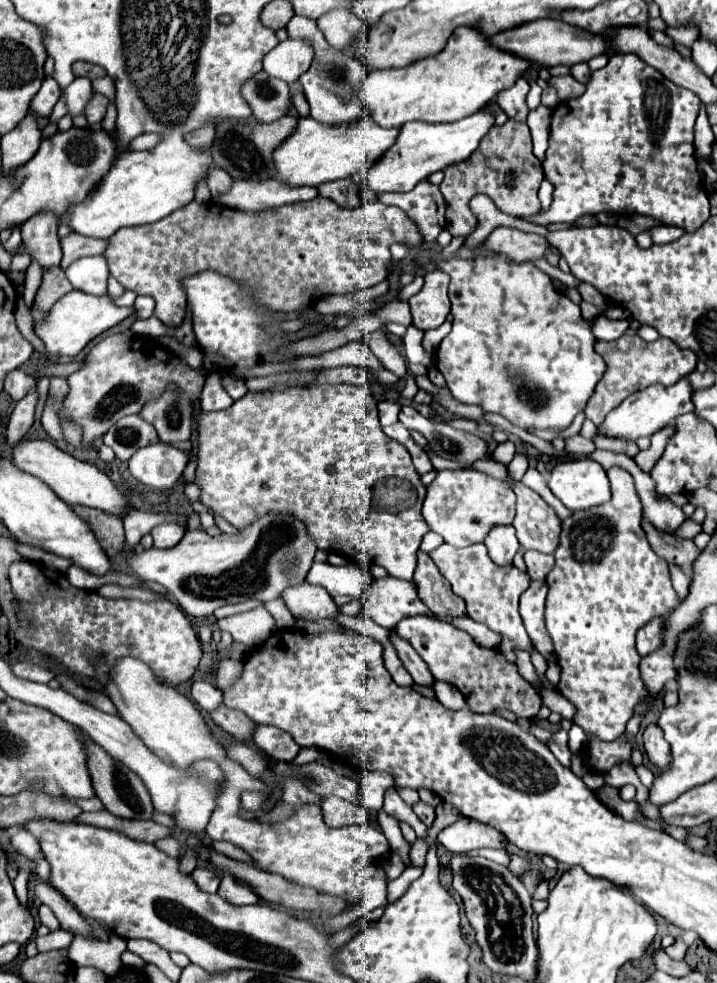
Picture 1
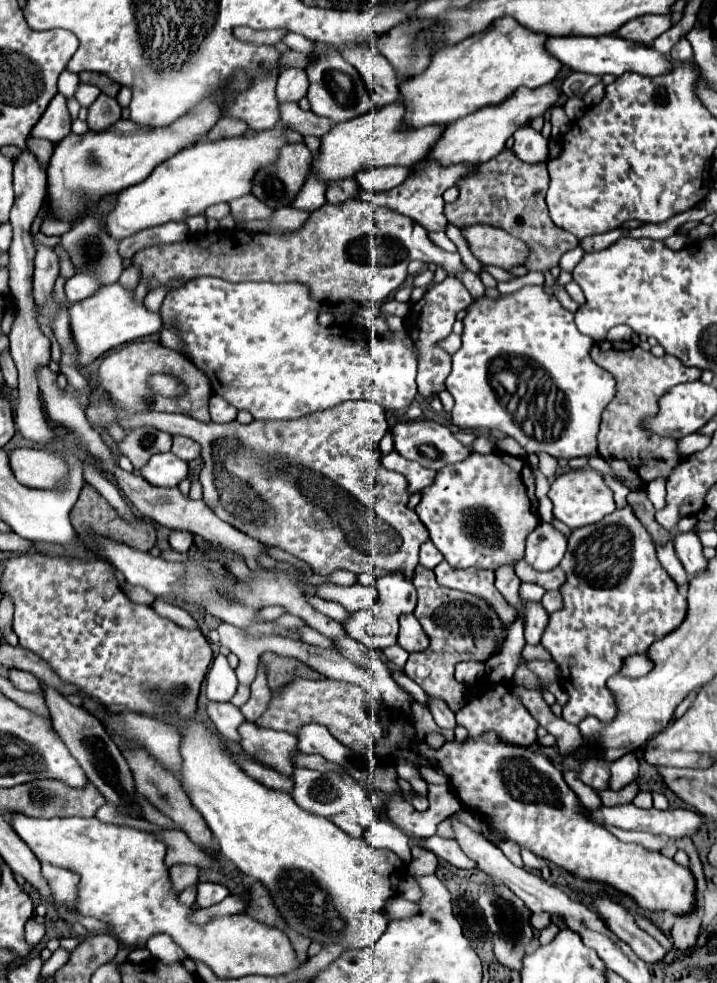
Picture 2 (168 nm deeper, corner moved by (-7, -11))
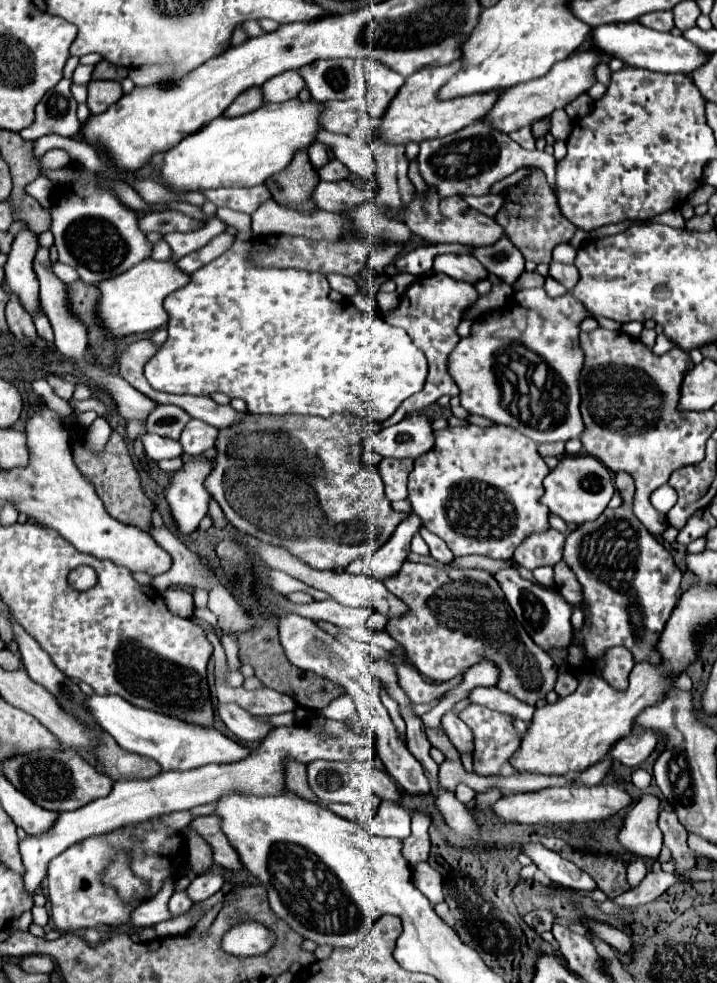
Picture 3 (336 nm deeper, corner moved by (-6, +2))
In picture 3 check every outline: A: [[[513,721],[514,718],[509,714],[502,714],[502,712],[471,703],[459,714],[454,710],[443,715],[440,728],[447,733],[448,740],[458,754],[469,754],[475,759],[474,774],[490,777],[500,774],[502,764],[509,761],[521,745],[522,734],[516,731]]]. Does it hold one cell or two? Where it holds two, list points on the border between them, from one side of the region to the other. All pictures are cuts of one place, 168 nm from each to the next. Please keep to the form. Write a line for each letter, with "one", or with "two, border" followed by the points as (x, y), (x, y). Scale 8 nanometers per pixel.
A: two, border (458, 714), (458, 717), (470, 729), (472, 734), (475, 758)

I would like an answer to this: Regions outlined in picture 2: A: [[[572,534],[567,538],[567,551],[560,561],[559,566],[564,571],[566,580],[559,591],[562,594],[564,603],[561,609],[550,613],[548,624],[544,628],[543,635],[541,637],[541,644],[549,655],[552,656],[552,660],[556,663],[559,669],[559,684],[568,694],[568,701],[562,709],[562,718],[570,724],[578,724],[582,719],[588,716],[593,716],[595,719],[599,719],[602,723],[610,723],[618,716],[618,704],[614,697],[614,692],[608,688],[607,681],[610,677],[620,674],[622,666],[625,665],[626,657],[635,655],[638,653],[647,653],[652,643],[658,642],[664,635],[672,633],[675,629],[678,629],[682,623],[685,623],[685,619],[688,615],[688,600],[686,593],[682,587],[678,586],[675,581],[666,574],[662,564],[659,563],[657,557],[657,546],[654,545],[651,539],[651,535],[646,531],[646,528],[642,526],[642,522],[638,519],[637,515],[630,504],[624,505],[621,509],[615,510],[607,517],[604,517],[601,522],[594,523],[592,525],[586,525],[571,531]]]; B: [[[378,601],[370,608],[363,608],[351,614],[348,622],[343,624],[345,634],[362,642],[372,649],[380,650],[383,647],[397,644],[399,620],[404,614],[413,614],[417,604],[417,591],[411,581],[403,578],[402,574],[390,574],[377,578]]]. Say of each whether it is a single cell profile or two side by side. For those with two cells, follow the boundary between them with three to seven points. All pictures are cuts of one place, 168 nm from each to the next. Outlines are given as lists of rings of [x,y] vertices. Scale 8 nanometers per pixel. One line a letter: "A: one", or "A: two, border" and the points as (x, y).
A: one
B: one

